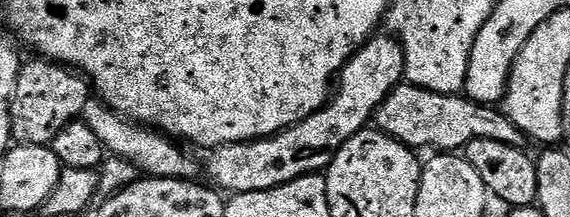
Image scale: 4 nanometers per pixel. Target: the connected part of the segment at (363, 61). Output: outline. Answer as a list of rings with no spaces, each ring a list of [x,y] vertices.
[[[376,35],[362,45],[354,53],[337,78],[337,88],[333,96],[328,100],[323,108],[318,109],[309,119],[297,123],[288,129],[282,129],[280,133],[275,133],[272,137],[262,137],[259,141],[242,141],[232,145],[222,145],[210,150],[211,157],[205,161],[205,173],[208,173],[210,184],[226,191],[228,194],[252,193],[253,191],[265,191],[278,185],[289,183],[298,177],[307,177],[310,173],[322,174],[333,163],[337,151],[353,139],[362,129],[368,128],[372,124],[375,113],[385,103],[385,99],[392,93],[398,85],[405,81],[405,51],[399,38],[394,35]]]

